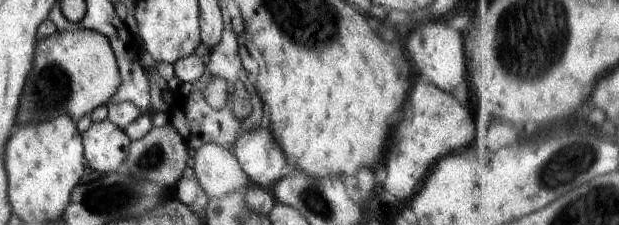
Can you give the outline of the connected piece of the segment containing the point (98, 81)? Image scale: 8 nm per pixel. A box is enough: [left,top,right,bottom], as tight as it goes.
[17,29,121,124]

